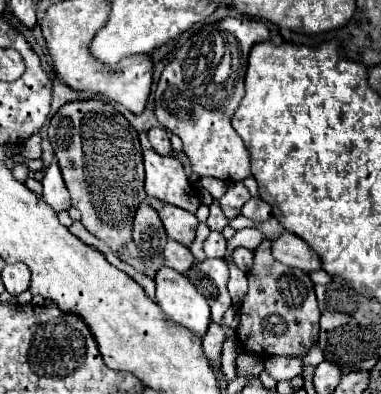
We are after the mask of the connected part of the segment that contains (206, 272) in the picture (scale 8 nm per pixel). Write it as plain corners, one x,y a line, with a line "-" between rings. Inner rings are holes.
208,258
202,264
194,264
186,272
188,280
204,294
208,306
212,308
212,320
216,324
222,322
224,312
232,306
226,282
228,282
228,264
224,258

